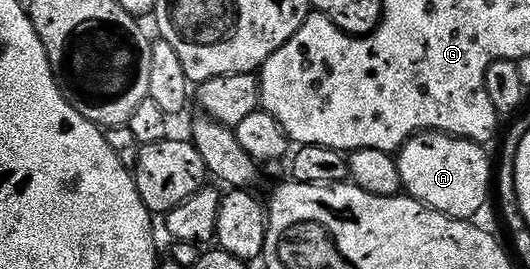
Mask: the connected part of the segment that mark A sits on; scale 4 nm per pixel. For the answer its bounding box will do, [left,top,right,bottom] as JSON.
[396,130,492,219]

